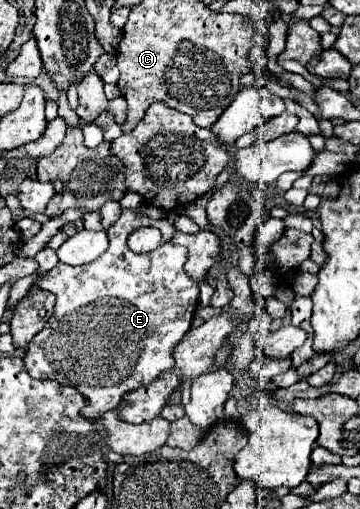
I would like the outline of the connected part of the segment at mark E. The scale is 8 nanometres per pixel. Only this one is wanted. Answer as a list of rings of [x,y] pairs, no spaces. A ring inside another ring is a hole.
[[[121,209],[121,217],[107,229],[109,247],[101,257],[79,267],[59,263],[39,281],[39,287],[51,291],[57,297],[57,303],[51,319],[29,343],[29,349],[25,351],[25,367],[31,377],[47,377],[61,385],[73,383],[81,387],[83,391],[79,393],[87,399],[85,417],[101,417],[105,411],[117,407],[125,393],[173,367],[173,347],[189,331],[195,309],[199,307],[199,287],[183,269],[187,249],[171,243],[173,233],[175,227],[167,223],[167,219],[151,219],[135,209]],[[139,227],[157,227],[163,245],[149,253],[133,253],[127,245],[127,237]]]

